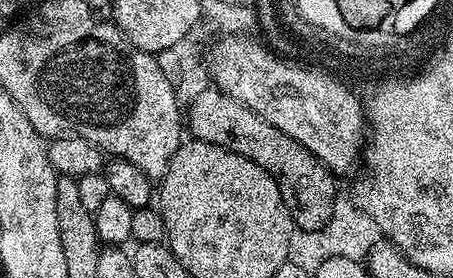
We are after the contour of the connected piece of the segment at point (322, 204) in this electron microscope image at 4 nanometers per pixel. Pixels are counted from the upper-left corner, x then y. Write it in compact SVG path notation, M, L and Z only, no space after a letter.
M216 86L201 90L199 96L188 104L187 132L192 139L223 146L263 166L263 170L275 178L294 225L301 231L319 231L328 223L339 197L338 177L330 172L326 164L319 162L311 150L295 142L291 134L283 134L283 130L271 126L267 118L259 118L259 114L243 106L243 102L235 102L235 98Z

